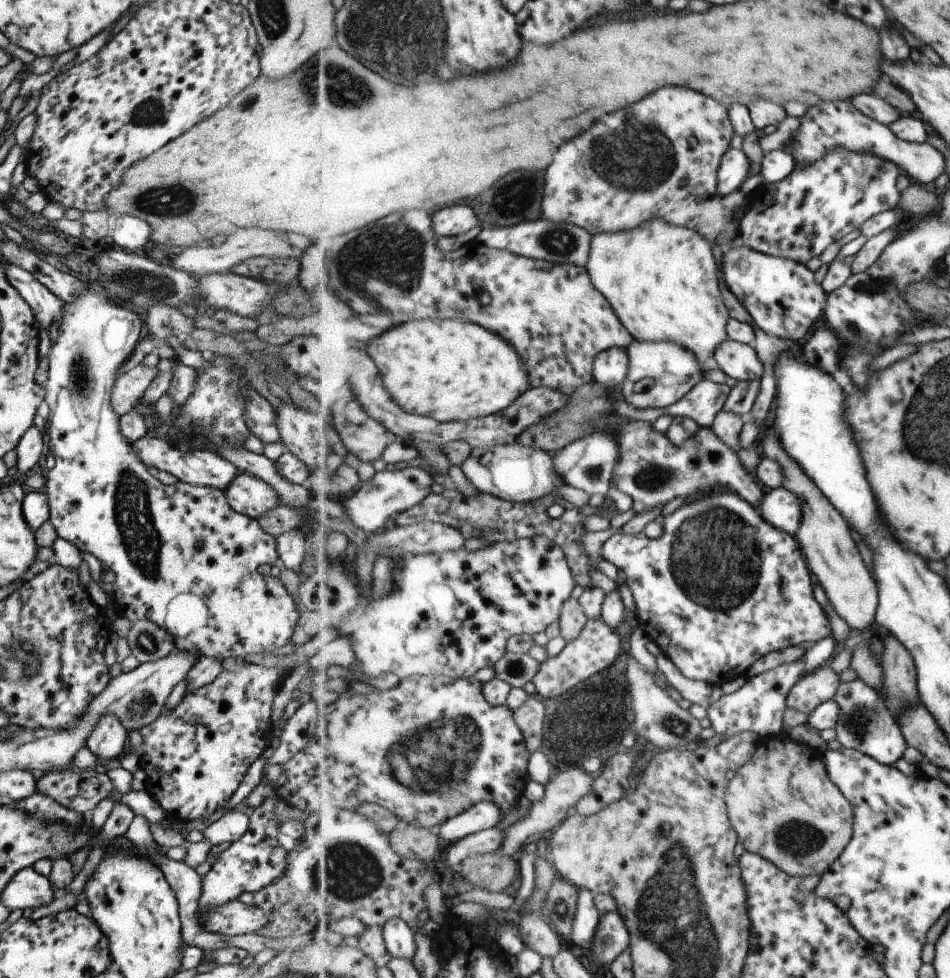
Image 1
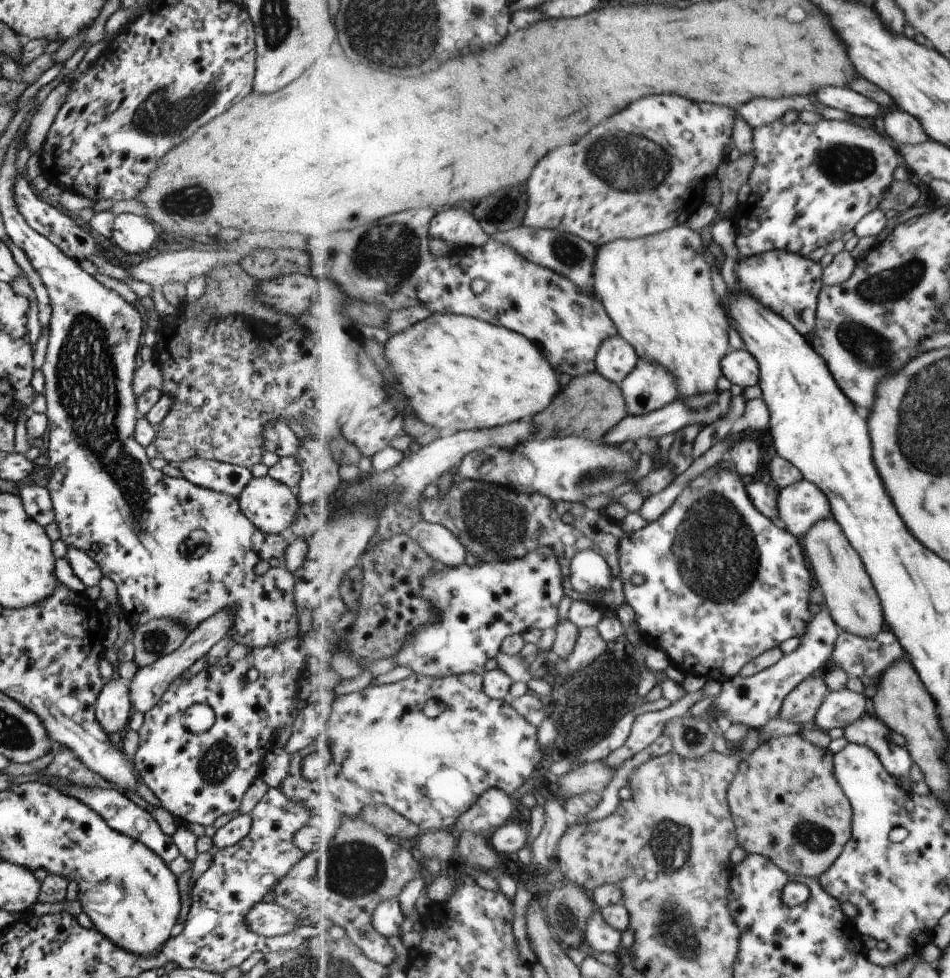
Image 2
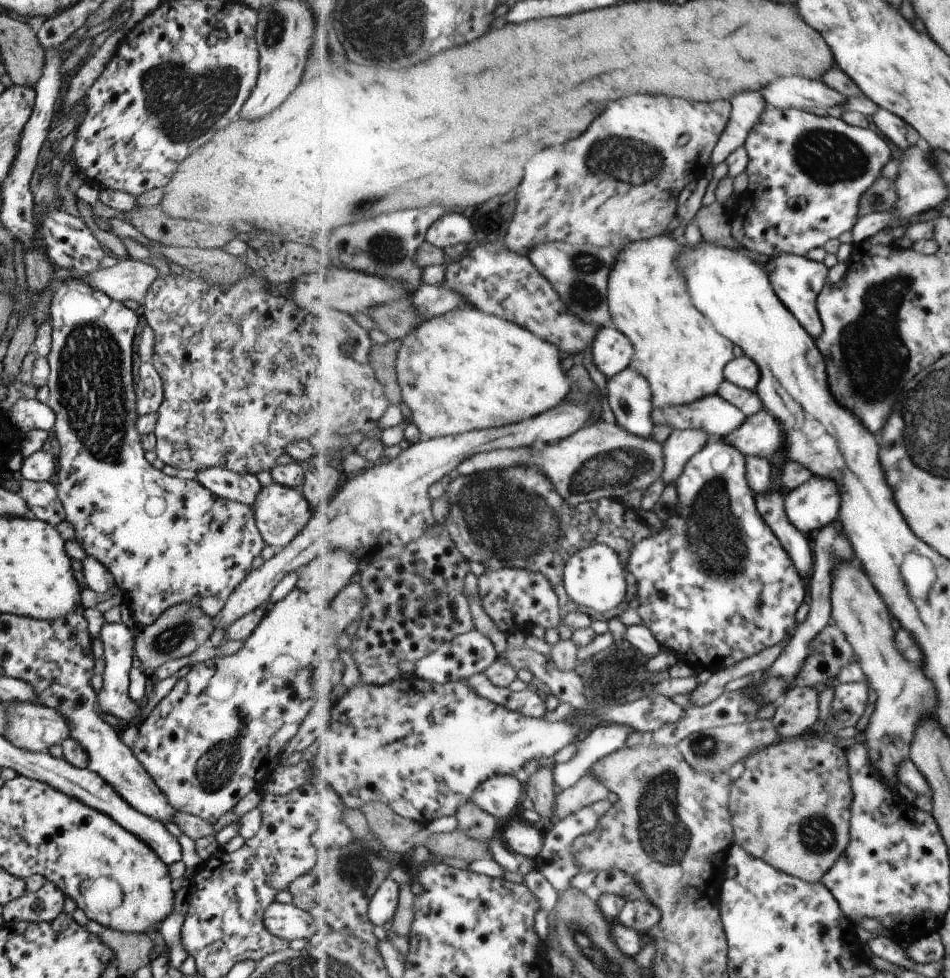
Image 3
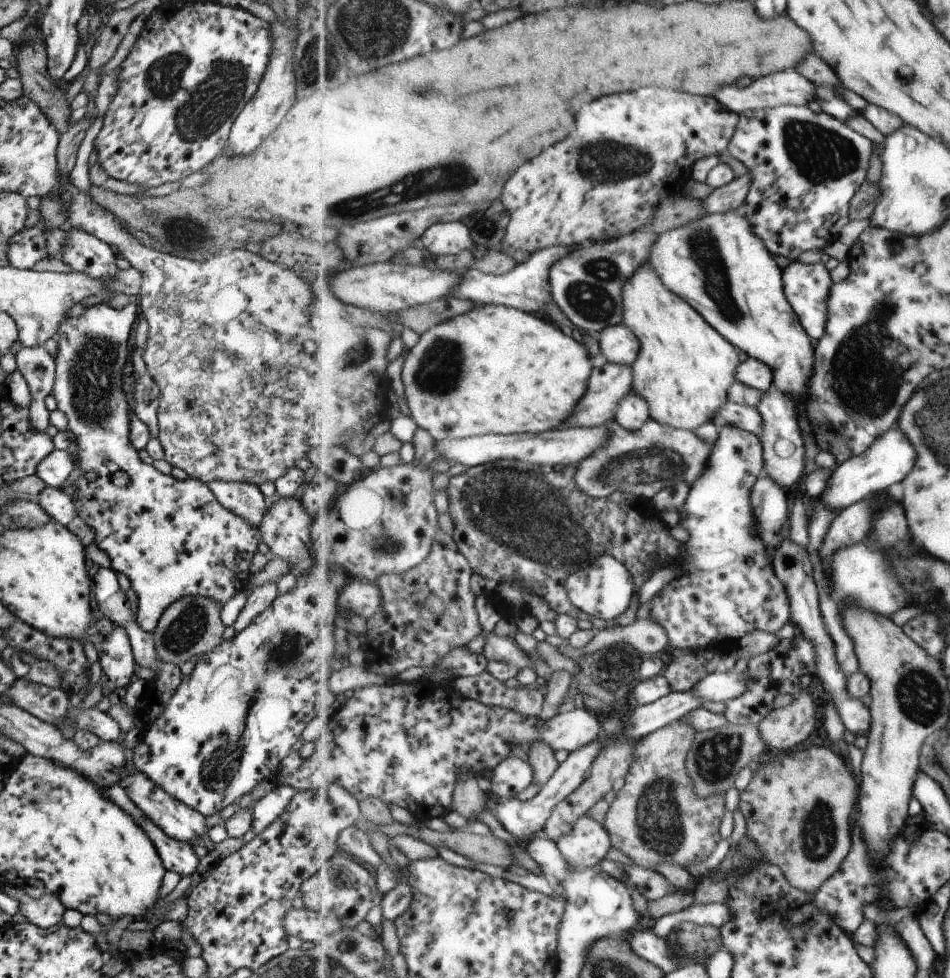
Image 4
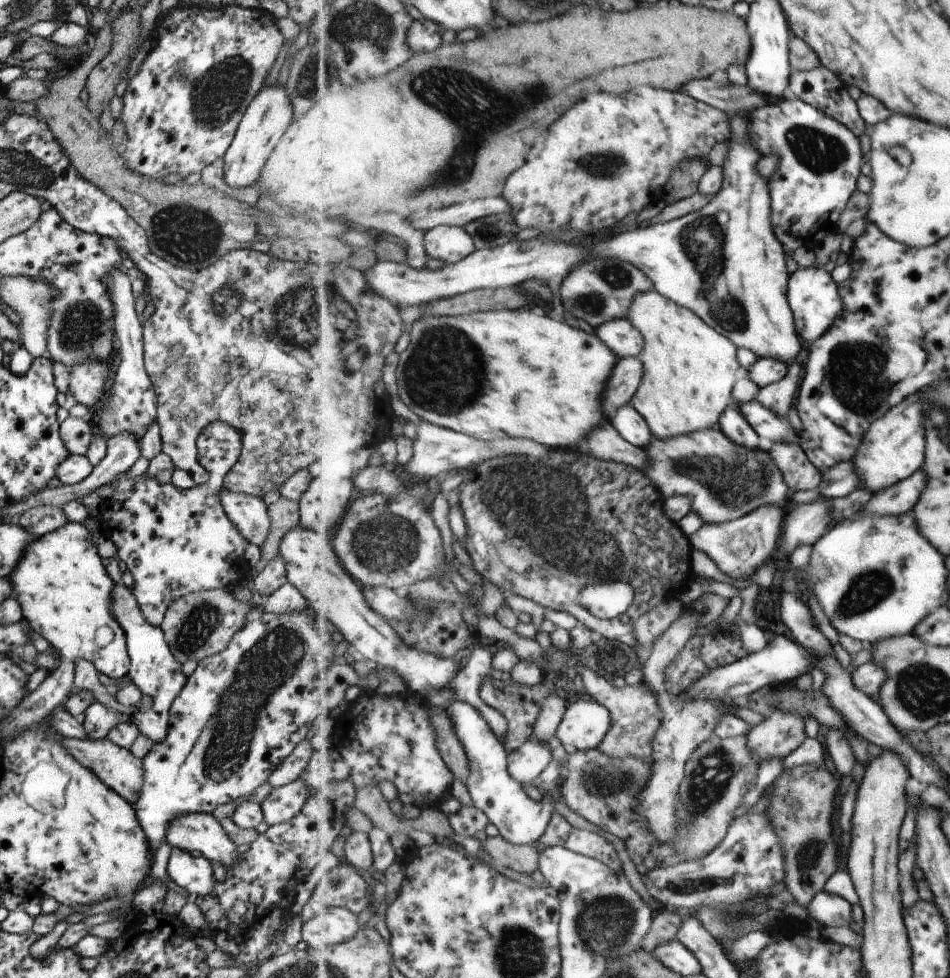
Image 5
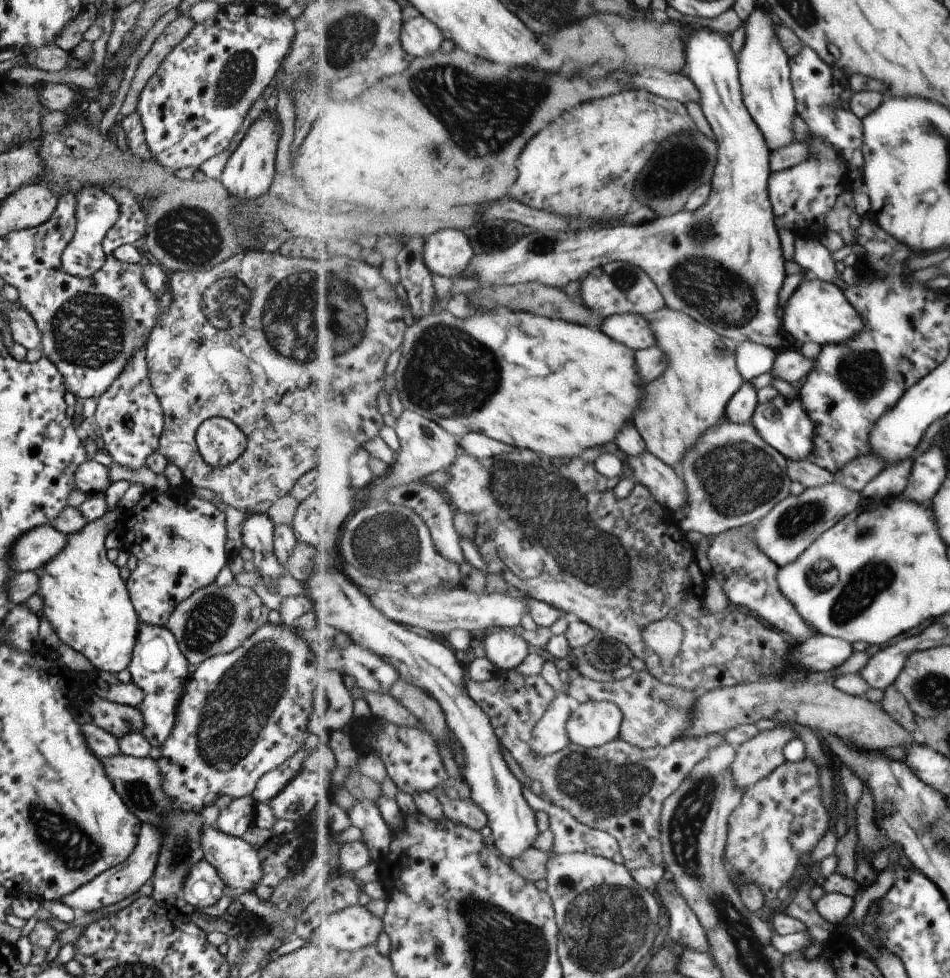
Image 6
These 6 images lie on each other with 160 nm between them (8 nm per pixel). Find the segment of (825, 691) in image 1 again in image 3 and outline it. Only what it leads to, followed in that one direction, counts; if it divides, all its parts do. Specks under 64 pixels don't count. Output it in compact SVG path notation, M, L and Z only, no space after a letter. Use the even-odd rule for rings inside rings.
M797 685L789 689L773 716L783 739L801 736L819 719L820 692L809 685Z

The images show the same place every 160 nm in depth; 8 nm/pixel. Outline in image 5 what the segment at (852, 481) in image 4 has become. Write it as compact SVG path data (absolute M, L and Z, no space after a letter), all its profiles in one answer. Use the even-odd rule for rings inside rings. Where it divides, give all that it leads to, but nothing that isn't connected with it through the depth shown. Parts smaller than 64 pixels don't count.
M917 393L894 406L883 418L872 424L860 446L855 458L857 474L861 474L861 482L871 492L881 491L893 484L913 476L917 470L925 464L925 428L923 428L923 414L925 414L925 402L921 400L923 394Z

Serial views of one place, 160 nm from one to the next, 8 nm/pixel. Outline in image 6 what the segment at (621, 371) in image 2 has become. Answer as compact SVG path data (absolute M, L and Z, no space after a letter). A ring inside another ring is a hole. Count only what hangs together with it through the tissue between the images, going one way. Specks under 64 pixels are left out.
M623 313L606 318L599 328L613 340L623 343L632 351L648 349L656 344L651 322L635 313Z

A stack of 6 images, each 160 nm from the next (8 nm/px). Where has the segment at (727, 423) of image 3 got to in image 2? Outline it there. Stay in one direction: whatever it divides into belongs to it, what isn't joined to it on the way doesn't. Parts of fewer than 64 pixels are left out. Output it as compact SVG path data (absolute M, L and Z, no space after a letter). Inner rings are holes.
M719 390L720 397L716 403L713 403L710 407L706 407L703 410L693 410L687 406L683 399L679 398L675 402L660 408L659 410L644 414L644 415L634 415L628 414L619 424L616 424L605 436L604 441L606 443L611 443L615 447L621 446L623 442L627 440L632 440L634 443L639 439L644 438L661 438L669 432L677 432L689 424L701 424L701 426L712 425L713 422L720 420L721 417L724 417L728 413L728 410L732 406L732 397L735 392Z

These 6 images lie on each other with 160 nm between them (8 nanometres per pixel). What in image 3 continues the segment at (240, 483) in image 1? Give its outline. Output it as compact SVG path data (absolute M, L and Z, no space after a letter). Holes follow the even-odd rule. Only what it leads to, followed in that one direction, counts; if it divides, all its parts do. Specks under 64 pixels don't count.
M271 481L270 484L260 487L252 502L252 513L255 526L266 545L274 550L289 544L292 538L301 532L312 515L310 506L301 493L291 487L281 486Z

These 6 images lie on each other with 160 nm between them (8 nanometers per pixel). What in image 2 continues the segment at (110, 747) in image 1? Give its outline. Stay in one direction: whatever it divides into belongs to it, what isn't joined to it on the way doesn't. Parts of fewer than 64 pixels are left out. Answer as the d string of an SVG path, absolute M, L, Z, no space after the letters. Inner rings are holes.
M121 679L105 680L94 704L94 717L104 733L123 734L129 719L128 686Z

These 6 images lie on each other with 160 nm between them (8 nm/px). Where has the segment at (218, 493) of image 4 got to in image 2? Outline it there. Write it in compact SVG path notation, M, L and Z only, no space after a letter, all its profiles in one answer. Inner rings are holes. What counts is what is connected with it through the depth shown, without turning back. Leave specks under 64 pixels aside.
M199 457L171 463L171 466L177 467L187 482L235 498L252 477L249 470L239 465Z

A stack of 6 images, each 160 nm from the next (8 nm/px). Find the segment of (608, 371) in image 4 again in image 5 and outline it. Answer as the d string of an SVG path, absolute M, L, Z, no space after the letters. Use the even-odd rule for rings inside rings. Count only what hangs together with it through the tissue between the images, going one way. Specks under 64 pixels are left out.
M639 357L617 360L607 389L604 392L604 414L610 419L619 407L632 402L644 375L643 361Z

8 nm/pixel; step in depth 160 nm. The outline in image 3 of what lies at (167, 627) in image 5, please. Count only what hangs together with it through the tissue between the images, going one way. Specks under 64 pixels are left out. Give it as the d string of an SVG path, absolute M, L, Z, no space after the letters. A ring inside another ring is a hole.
M181 603L164 610L149 626L138 628L134 638L136 665L150 675L155 668L168 660L187 656L208 641L213 631L211 618L196 606Z

